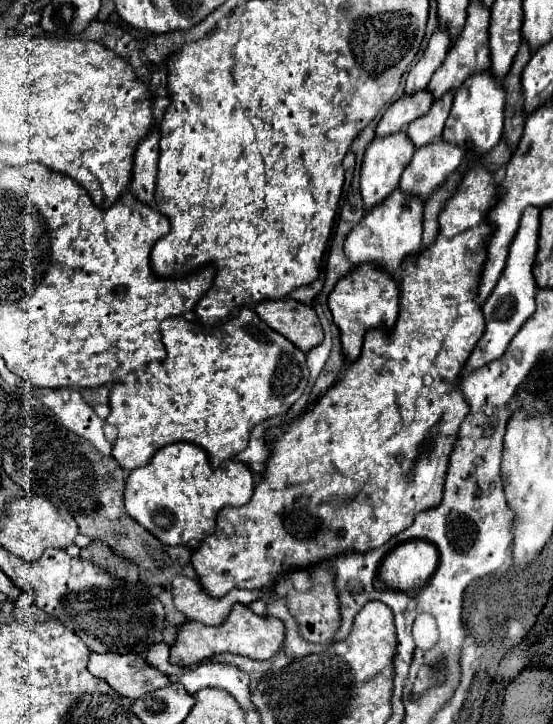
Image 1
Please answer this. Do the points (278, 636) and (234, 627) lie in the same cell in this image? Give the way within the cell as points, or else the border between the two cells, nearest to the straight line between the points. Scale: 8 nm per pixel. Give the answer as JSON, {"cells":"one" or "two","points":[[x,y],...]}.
{"cells":"one","points":[[235,631]]}

